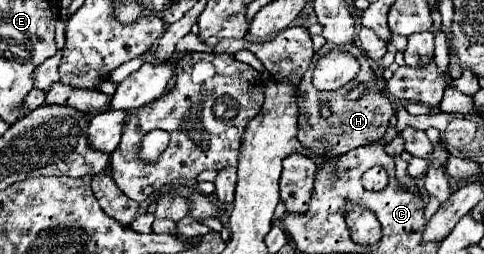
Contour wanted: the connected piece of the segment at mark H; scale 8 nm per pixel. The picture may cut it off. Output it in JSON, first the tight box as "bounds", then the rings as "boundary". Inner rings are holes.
{"bounds":[299,41,393,171],"boundary":[[[351,41],[347,45],[343,45],[343,51],[353,53],[359,63],[361,63],[361,71],[357,75],[355,81],[347,83],[345,87],[337,89],[337,91],[319,91],[313,87],[313,69],[315,69],[315,61],[317,57],[313,57],[313,63],[309,65],[309,69],[303,75],[303,83],[301,83],[301,117],[299,117],[299,141],[305,149],[309,149],[309,157],[313,159],[313,163],[317,165],[317,171],[327,163],[339,159],[343,153],[357,149],[361,145],[367,145],[371,141],[379,141],[387,127],[389,127],[389,119],[393,117],[393,107],[389,103],[389,97],[385,93],[377,93],[375,91],[375,75],[373,75],[373,67],[369,63],[369,59],[365,57],[365,53]],[[357,85],[365,87],[365,95],[357,101],[349,101],[345,95],[355,89]],[[329,103],[329,105],[337,105],[337,113],[331,113],[329,119],[321,117],[321,105]]]}

